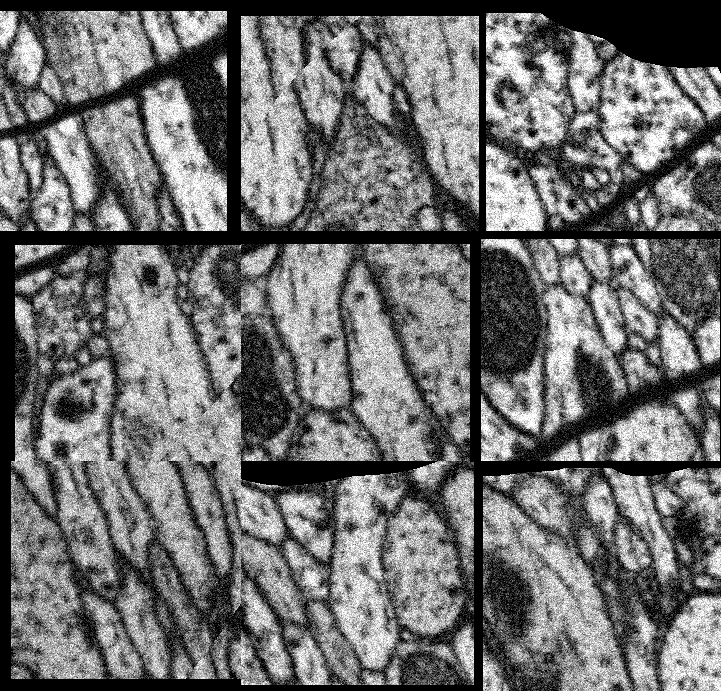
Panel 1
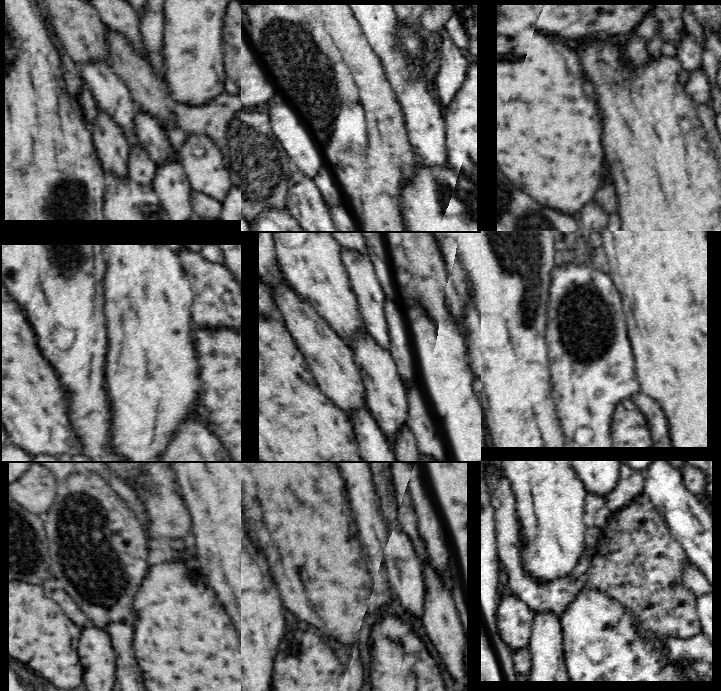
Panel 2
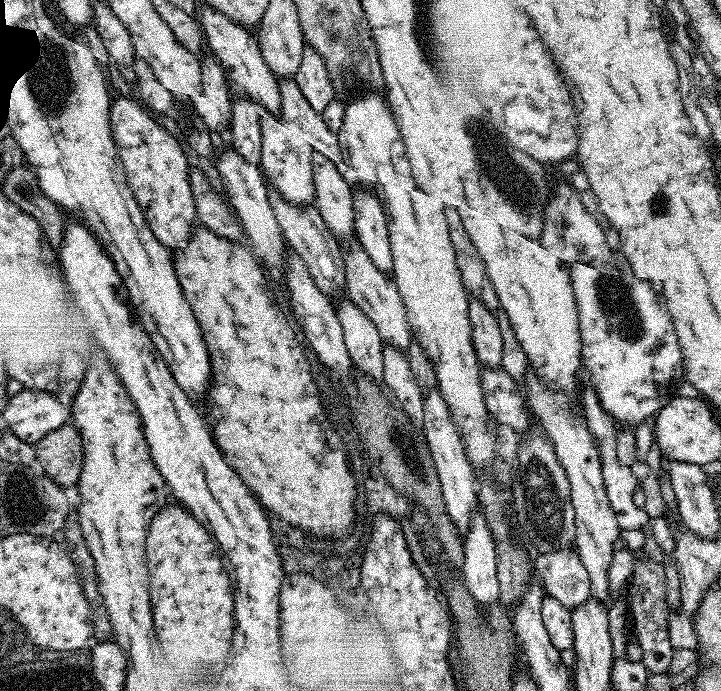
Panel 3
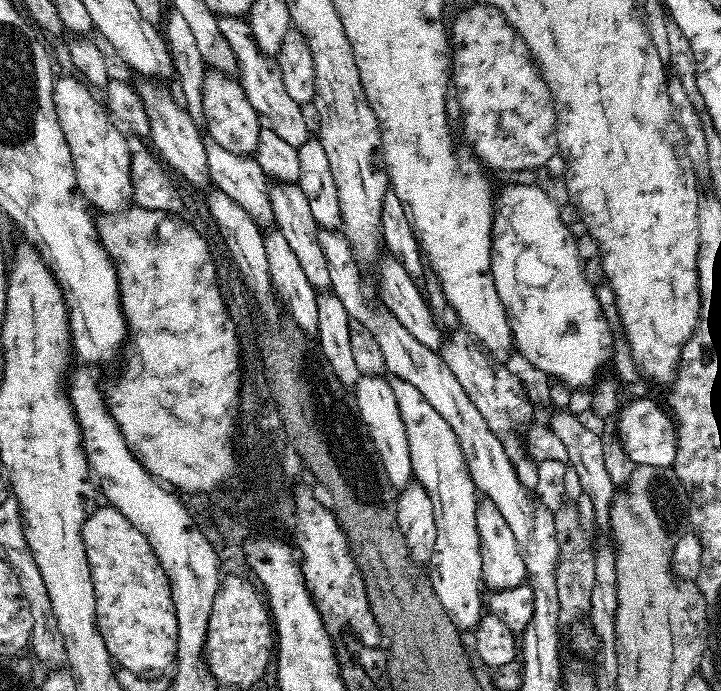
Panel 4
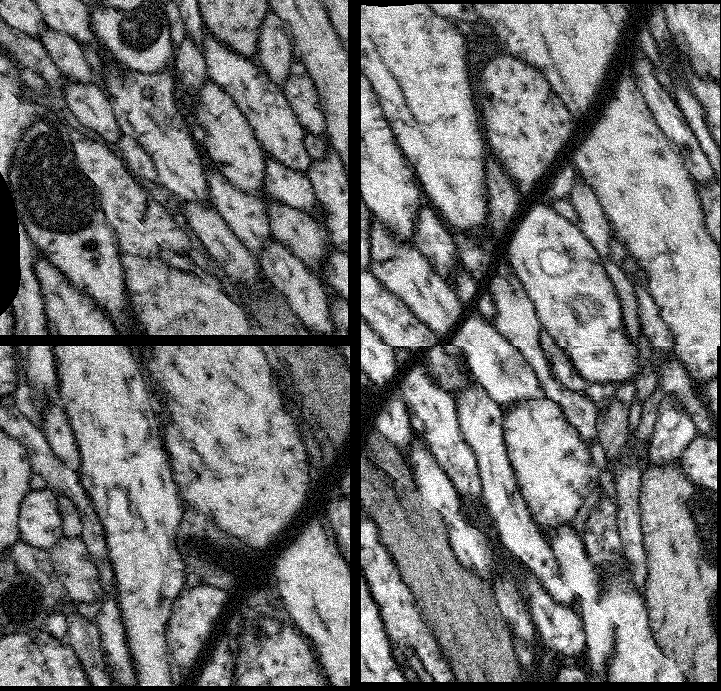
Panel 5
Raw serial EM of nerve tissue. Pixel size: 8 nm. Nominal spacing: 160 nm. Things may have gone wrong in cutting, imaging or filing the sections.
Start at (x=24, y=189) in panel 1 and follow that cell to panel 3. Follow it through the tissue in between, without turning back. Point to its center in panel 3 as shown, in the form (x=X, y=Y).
(x=287, y=151)

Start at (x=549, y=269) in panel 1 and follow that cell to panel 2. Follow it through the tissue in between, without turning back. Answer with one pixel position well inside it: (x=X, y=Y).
(x=110, y=140)

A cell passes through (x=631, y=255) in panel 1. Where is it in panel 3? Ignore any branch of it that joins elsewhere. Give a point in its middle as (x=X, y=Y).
(x=179, y=71)

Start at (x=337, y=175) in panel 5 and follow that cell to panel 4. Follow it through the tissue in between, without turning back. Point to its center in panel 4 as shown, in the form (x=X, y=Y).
(x=318, y=182)

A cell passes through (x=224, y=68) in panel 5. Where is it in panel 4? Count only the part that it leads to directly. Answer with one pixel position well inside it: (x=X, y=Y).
(x=279, y=113)

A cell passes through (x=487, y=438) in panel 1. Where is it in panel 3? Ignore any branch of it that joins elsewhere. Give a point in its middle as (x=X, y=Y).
(x=3, y=252)

